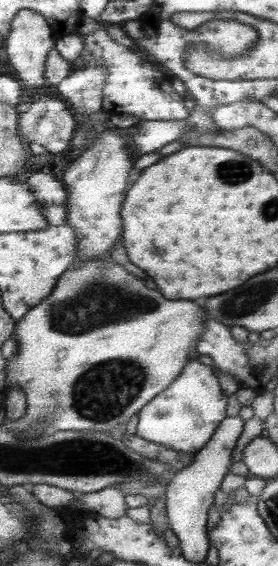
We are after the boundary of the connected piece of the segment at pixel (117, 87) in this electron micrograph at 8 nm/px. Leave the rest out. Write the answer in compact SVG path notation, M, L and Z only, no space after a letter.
M102 28L89 32L88 34L81 35L85 41L85 48L83 49L81 59L75 64L75 67L85 68L86 66L106 66L109 76L104 86L104 99L103 110L110 114L116 113L117 115L125 112L138 117L140 120L160 120L160 121L182 121L182 119L188 119L190 117L190 111L184 107L184 96L178 95L176 91L171 88L170 84L173 79L173 75L170 71L159 71L156 66L146 59L142 59L140 55L128 48L127 46L116 43L110 35Z

